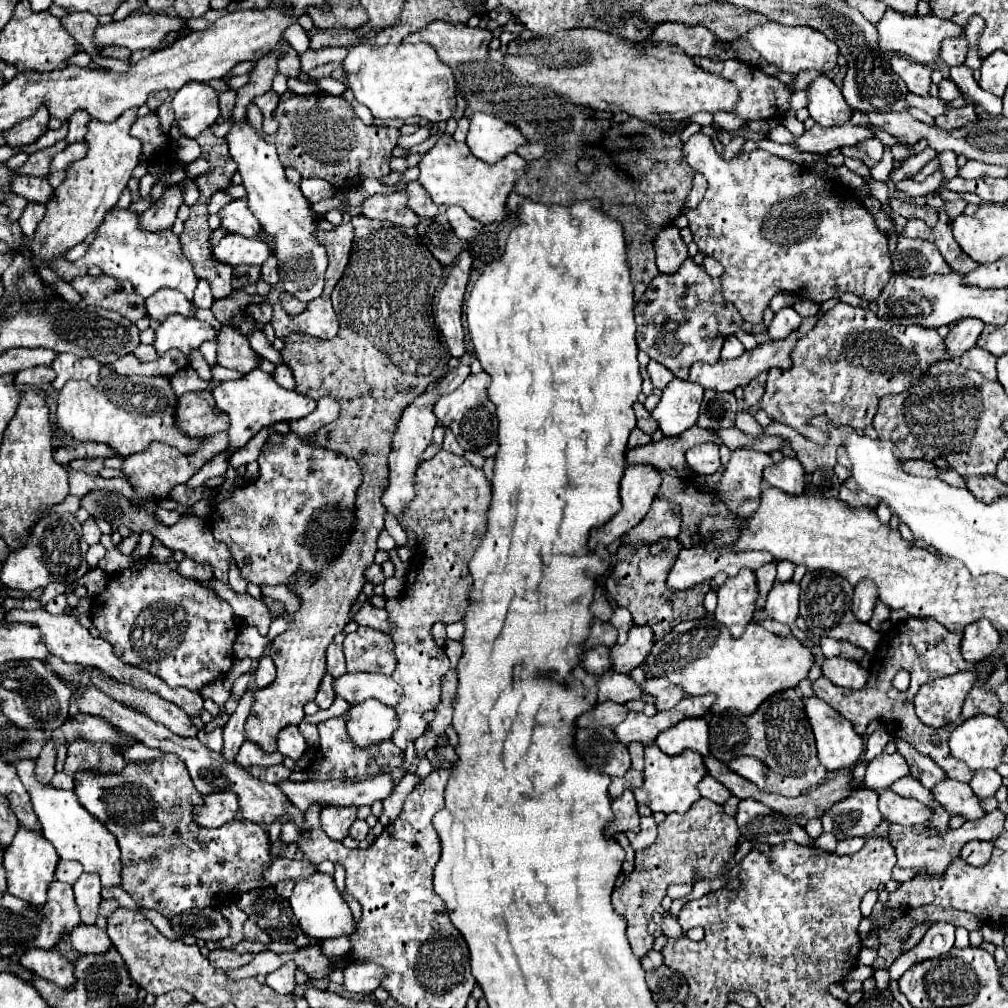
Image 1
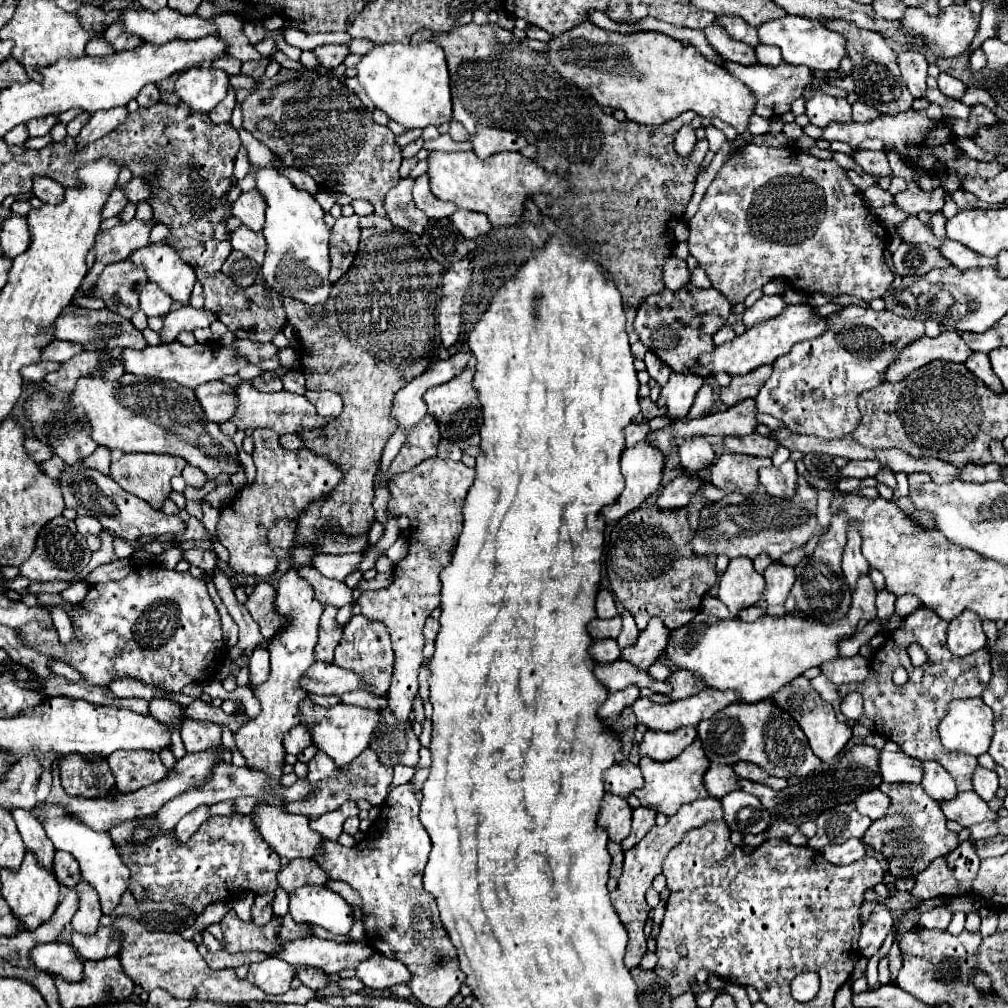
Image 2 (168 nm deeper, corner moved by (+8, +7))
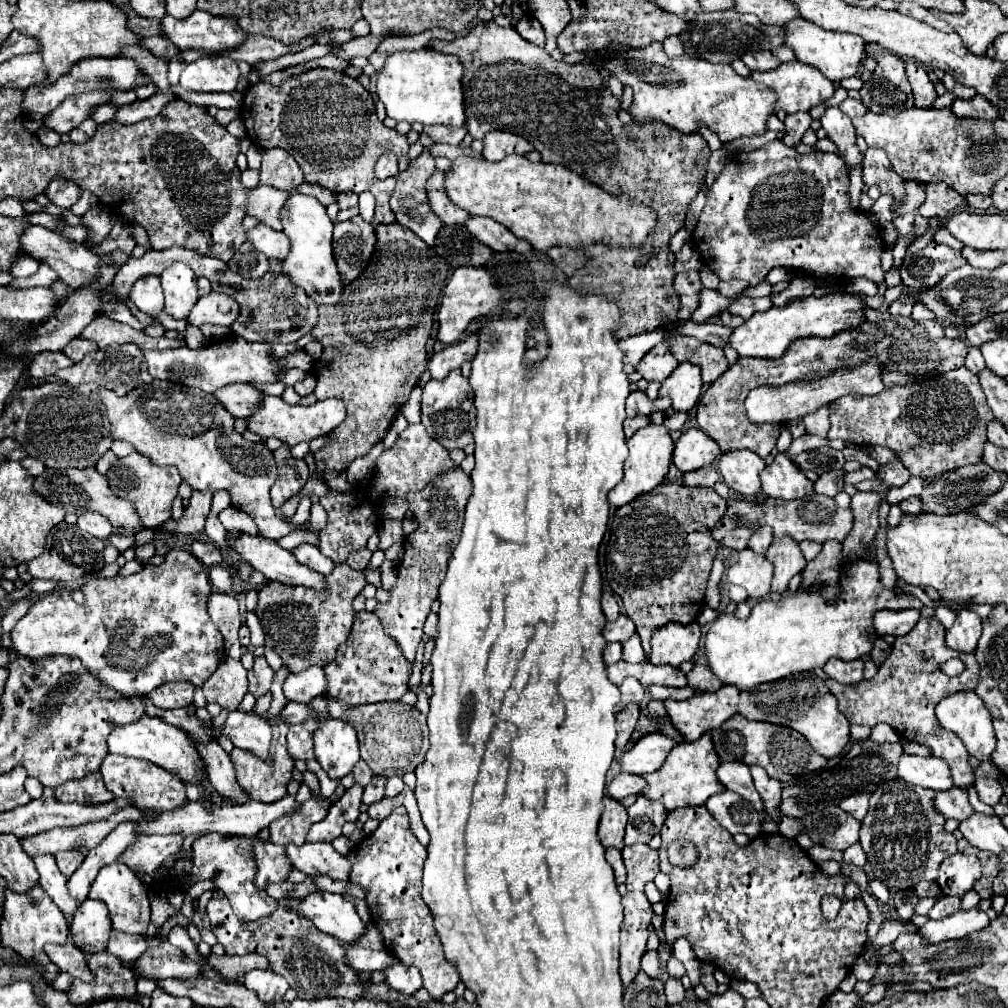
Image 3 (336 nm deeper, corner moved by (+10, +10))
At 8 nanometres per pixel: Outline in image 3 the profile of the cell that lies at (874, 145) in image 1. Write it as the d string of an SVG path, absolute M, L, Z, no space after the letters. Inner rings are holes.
M868 148L864 154L864 184L866 186L880 186L882 192L888 192L894 196L894 204L898 204L904 198L904 180L894 174L894 168L890 166L890 160L884 150Z

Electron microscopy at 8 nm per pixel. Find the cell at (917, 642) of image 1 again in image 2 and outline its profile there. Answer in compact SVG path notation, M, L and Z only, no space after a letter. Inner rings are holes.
M922 607L922 609L914 611L912 615L908 615L904 619L902 627L888 635L886 645L874 653L874 659L870 663L870 675L864 683L834 685L824 675L818 675L810 683L820 693L820 697L824 701L832 703L838 721L850 723L850 725L854 725L854 723L842 715L840 703L850 691L860 691L864 697L864 715L858 723L866 725L872 733L892 739L910 757L916 757L922 761L936 761L954 777L958 791L970 791L972 789L972 773L978 765L976 757L966 755L966 753L952 753L952 751L944 749L936 727L942 721L942 717L946 715L948 703L952 699L966 699L966 697L980 697L982 695L982 691L988 685L990 675L992 675L990 655L986 649L976 651L968 657L952 655L946 645L946 629L948 629L948 621L944 621L942 617L932 613L932 609ZM914 641L922 645L926 655L930 655L928 665L914 667L910 663L906 649ZM896 667L904 667L908 671L908 681L902 687L894 685L894 681L892 681L892 673Z

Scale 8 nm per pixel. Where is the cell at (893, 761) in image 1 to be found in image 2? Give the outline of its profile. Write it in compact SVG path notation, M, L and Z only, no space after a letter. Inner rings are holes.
M884 751L880 753L882 779L888 783L920 783L924 777L922 761L906 755L904 751Z

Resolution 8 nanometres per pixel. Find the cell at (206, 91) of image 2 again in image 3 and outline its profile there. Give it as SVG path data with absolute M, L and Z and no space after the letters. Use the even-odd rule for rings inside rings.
M208 56L188 64L180 76L180 86L194 92L232 92L240 70L224 56Z

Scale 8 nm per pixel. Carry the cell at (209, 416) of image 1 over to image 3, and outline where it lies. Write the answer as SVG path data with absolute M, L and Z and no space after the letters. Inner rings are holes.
M230 384L218 388L214 396L234 418L248 418L254 412L254 406L258 406L262 392L258 392L252 384Z

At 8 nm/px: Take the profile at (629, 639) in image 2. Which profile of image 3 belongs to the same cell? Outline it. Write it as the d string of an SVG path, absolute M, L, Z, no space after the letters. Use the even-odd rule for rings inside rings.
M634 634L628 642L624 642L624 644L622 644L622 650L624 650L624 656L622 656L622 658L624 658L626 662L638 664L638 662L646 660L646 654L644 654L644 650L642 650L640 636L638 636L638 634Z

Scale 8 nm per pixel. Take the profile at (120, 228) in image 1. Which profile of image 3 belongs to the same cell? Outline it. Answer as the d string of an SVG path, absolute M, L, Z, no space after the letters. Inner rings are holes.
M174 262L160 274L160 282L166 294L164 312L186 320L186 314L190 312L190 306L198 300L196 292L196 276L190 270L190 266L182 262Z

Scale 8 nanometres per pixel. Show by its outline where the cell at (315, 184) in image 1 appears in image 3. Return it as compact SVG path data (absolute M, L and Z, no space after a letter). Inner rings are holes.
M270 148L262 154L260 184L274 186L282 192L294 192L304 182L302 168L298 162L282 148Z

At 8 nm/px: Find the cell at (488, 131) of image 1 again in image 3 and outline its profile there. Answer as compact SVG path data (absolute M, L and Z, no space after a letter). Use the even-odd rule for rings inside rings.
M498 130L488 132L482 142L484 142L482 156L486 160L502 160L508 154L526 154L532 150L526 138L510 134L510 132L498 132Z

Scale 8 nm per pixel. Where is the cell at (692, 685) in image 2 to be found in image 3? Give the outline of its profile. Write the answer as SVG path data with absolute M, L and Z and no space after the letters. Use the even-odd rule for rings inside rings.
M694 664L694 668L686 674L688 678L688 686L700 690L700 692L714 692L722 686L722 682L718 684L718 678L714 678L714 674L710 674L710 668L704 664Z

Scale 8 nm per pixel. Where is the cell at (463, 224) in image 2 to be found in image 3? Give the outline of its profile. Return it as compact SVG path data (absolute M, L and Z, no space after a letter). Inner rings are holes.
M470 216L464 226L470 230L472 236L476 236L478 242L486 244L492 250L504 252L504 250L516 250L516 252L530 252L532 246L520 238L516 238L508 228L494 222L488 216Z

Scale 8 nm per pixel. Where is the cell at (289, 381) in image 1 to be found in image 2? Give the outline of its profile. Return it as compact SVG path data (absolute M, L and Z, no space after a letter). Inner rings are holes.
M290 371L284 379L284 389L286 391L292 391L292 393L298 393L298 395L304 395L306 393L306 385L304 385L304 375L302 371Z

